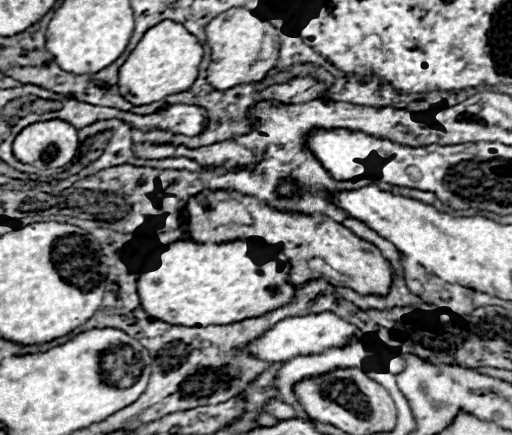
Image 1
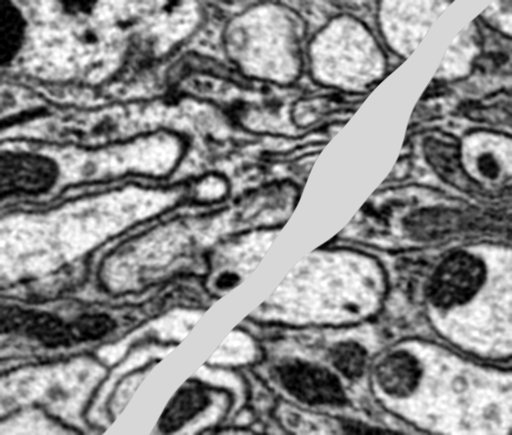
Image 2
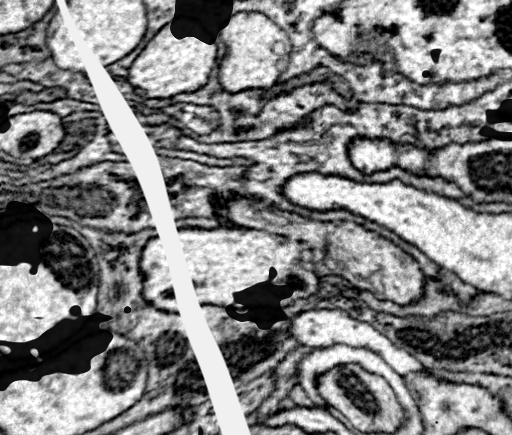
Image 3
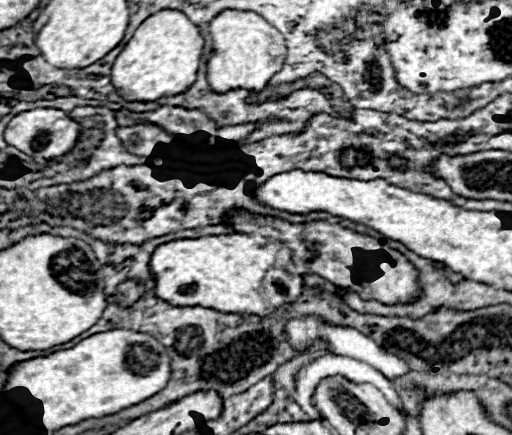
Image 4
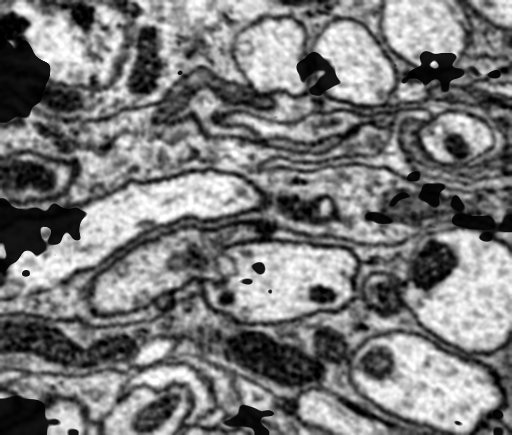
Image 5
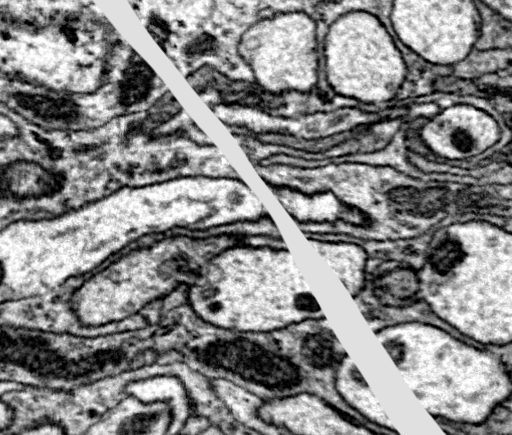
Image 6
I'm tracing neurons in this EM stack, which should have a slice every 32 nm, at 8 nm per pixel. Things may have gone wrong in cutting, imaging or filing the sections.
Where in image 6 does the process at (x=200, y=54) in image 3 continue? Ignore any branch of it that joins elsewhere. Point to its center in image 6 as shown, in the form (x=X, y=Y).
(x=361, y=59)

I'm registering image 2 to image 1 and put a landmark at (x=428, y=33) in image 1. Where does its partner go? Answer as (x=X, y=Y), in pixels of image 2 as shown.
(x=80, y=24)

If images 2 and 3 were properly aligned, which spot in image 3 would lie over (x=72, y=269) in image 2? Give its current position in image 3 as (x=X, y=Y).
(x=447, y=278)

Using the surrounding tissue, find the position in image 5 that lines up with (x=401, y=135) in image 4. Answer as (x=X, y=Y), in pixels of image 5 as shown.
(x=115, y=134)

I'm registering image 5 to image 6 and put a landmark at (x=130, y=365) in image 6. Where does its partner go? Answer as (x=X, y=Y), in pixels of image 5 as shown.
(x=141, y=357)

